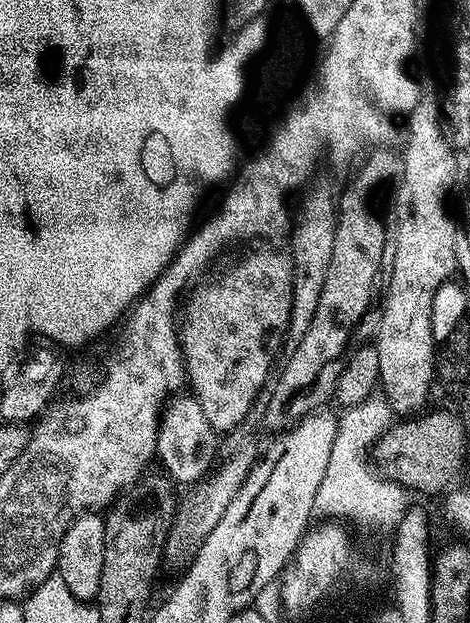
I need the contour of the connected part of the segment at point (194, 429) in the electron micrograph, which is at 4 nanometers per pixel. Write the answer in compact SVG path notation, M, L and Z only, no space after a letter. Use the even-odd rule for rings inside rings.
M176 397L165 406L160 416L160 428L156 434L156 454L158 463L161 463L163 470L166 472L173 484L190 483L196 485L201 482L213 470L217 464L216 459L216 439L218 432L210 425L210 421L206 421L206 413L202 413L202 405L198 405L195 397L187 397L188 399L180 399L184 397Z

